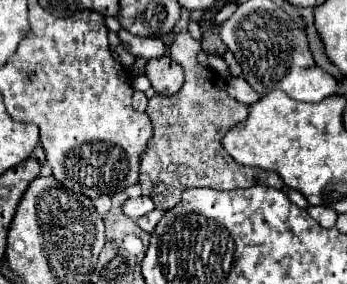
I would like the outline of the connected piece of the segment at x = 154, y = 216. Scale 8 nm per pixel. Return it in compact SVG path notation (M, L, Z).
M154 209L145 217L141 217L138 219L137 223L143 231L147 231L147 233L151 233L153 229L155 229L155 225L161 220L161 217L163 216L163 211Z

